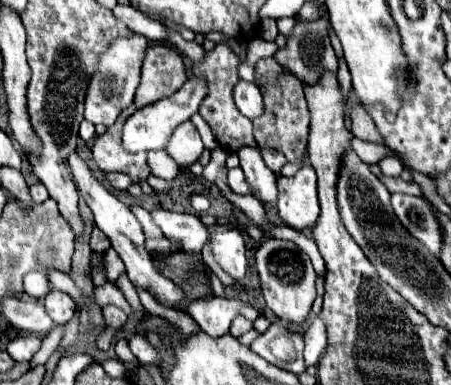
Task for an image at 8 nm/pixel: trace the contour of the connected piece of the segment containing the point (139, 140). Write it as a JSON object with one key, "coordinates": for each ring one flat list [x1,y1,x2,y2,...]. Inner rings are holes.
{"coordinates":[[191,76,181,90,177,90,173,96,163,98,153,102,151,106,145,106,141,110,137,110,131,118,127,118,125,128,123,128,123,146,127,152,149,152,149,150,163,150,165,144,169,144,169,136,173,134,173,130,189,120,197,110,201,100,205,98,205,80]]}

